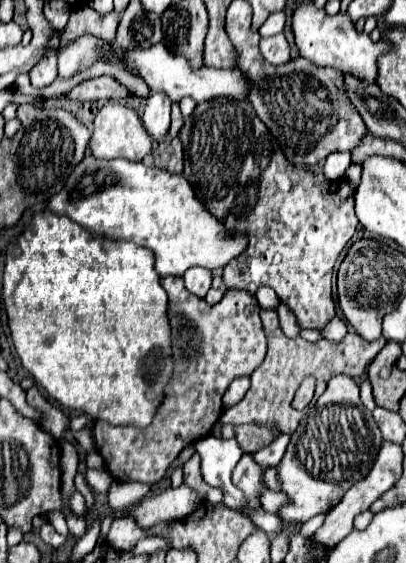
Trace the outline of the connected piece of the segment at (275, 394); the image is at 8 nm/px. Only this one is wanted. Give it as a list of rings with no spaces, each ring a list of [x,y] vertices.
[[[262,309],[260,311],[260,319],[268,337],[268,353],[264,363],[250,375],[250,389],[244,395],[244,399],[240,403],[236,403],[234,407],[224,409],[220,423],[226,425],[240,425],[240,423],[256,423],[256,425],[272,425],[274,429],[278,429],[280,433],[284,431],[294,431],[296,425],[300,423],[300,419],[304,417],[304,411],[296,411],[290,407],[294,393],[298,389],[298,385],[302,383],[304,377],[314,375],[316,377],[316,395],[314,399],[318,399],[328,381],[336,375],[348,375],[352,379],[360,379],[364,375],[364,371],[368,369],[368,365],[372,363],[372,359],[378,355],[378,351],[386,345],[384,337],[376,339],[376,341],[366,341],[364,337],[360,337],[356,331],[348,331],[346,339],[342,343],[330,343],[326,339],[320,339],[316,343],[308,343],[304,339],[288,339],[278,323],[278,315],[274,309]]]

